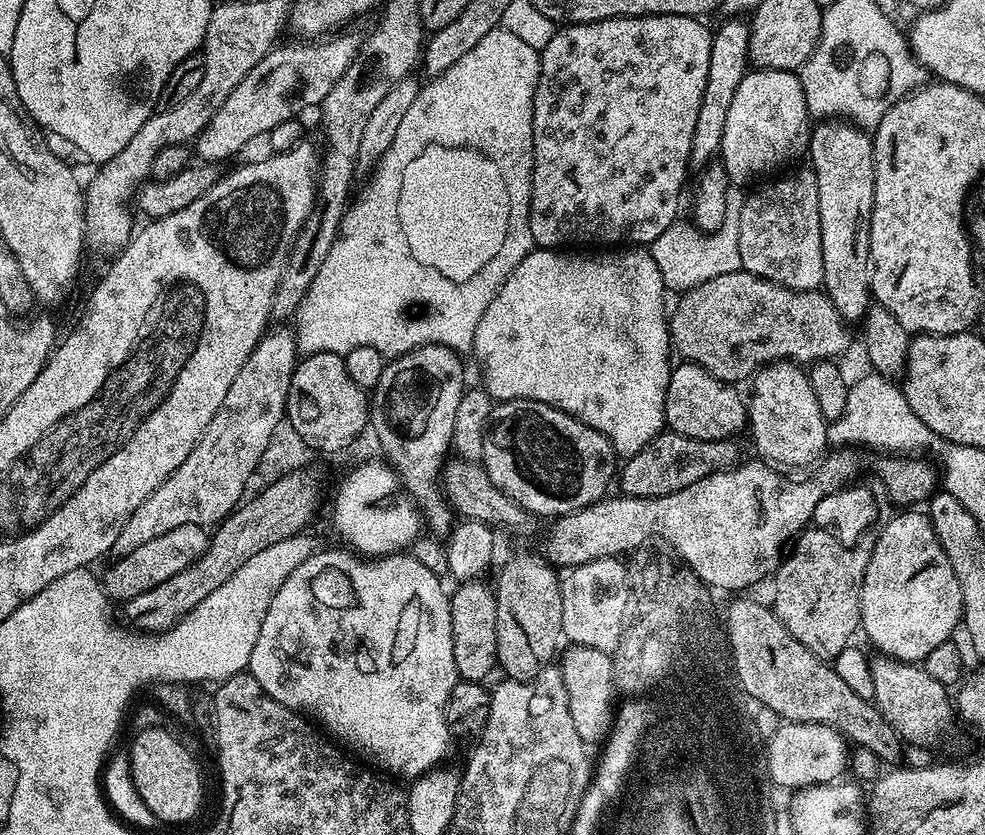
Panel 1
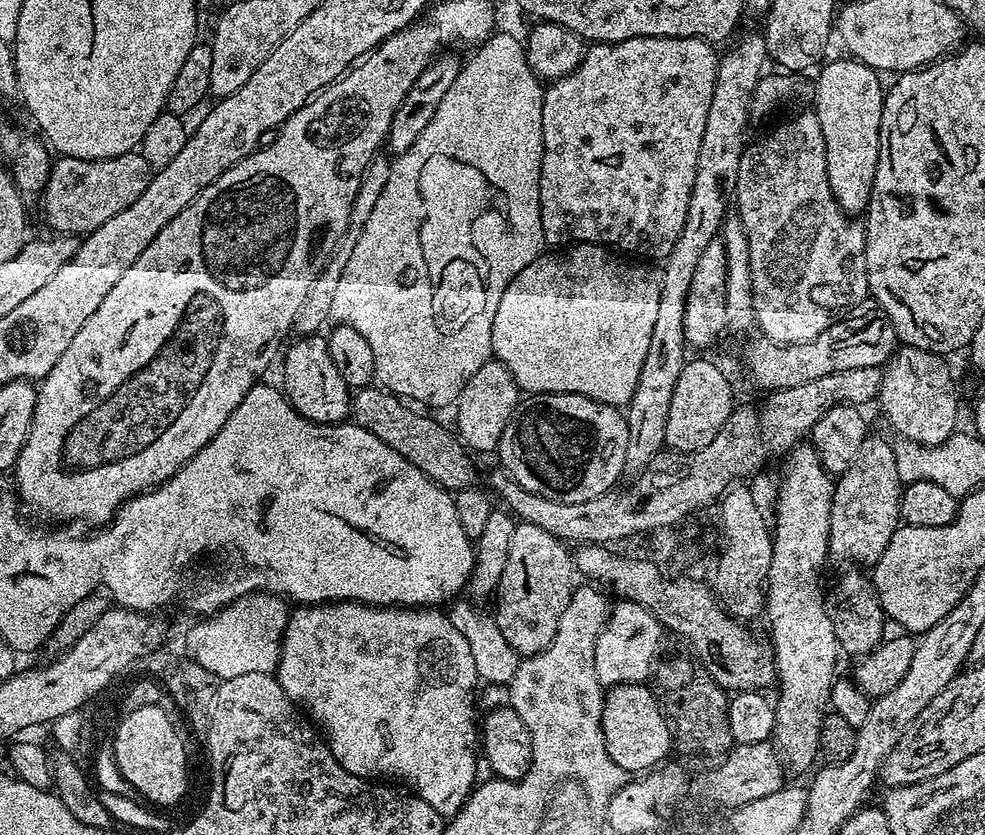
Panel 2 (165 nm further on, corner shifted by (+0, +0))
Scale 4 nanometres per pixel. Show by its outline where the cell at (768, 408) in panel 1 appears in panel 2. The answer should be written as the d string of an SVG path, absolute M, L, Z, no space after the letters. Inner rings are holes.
M801 442L787 453L788 465L784 468L784 481L776 496L776 524L771 529L772 557L766 585L766 621L772 631L770 647L776 666L780 693L774 696L776 725L772 731L775 747L786 761L787 767L804 772L818 759L819 731L823 718L829 711L832 699L832 683L838 676L836 656L838 645L834 626L830 626L828 611L824 605L825 589L820 589L820 567L829 559L828 535L830 534L830 506L834 498L834 480L822 466L811 443Z

